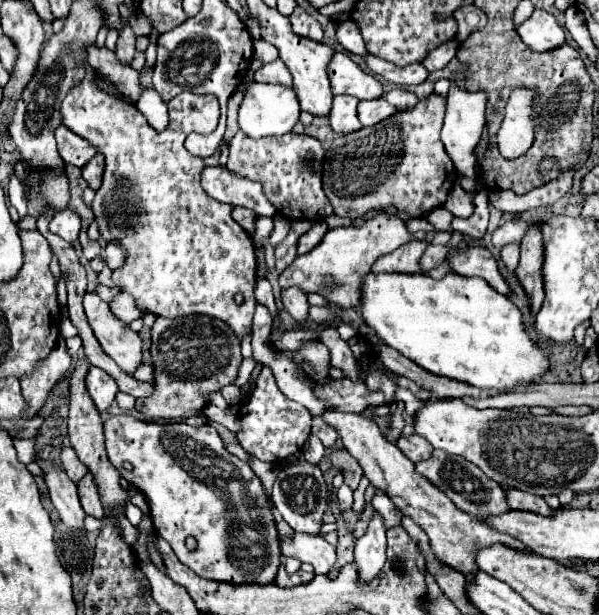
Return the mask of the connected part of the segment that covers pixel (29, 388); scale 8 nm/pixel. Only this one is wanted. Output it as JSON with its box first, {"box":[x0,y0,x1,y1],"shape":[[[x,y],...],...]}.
{"box":[21,336,71,418],"shape":[[[61,336],[59,344],[55,346],[55,352],[51,352],[51,356],[47,360],[43,360],[43,364],[39,364],[39,368],[35,368],[35,372],[31,376],[23,376],[23,380],[21,380],[23,396],[29,402],[29,410],[27,410],[25,418],[31,418],[37,414],[37,410],[43,406],[49,390],[69,370],[69,366],[71,366],[71,356],[65,352],[65,338]]]}

